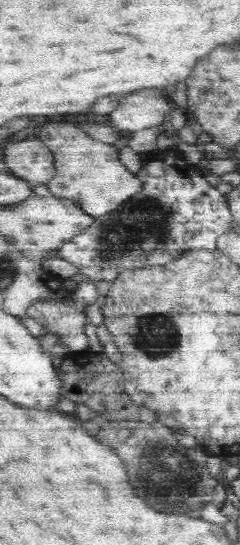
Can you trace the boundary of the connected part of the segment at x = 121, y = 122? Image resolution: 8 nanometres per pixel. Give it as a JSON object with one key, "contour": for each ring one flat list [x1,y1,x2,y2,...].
{"contour":[[137,90,119,97,117,107,109,114,110,121,119,131,139,131,157,127,170,112,168,99,159,91]]}

